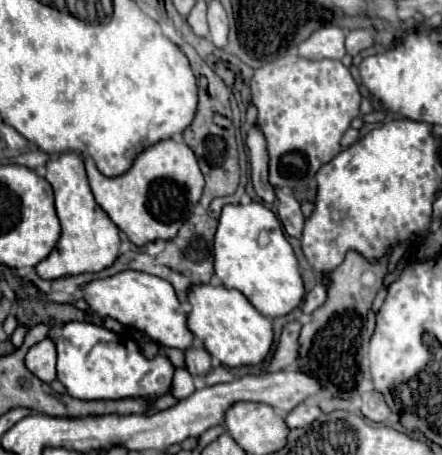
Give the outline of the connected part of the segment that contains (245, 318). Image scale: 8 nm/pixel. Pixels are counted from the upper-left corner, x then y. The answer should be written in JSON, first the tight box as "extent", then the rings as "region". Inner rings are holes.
{"extent":[188,285,274,367],"region":[[[194,285],[190,289],[190,305],[192,311],[188,313],[188,329],[194,333],[194,337],[204,341],[206,351],[222,361],[226,367],[244,367],[244,365],[260,365],[270,349],[272,349],[272,341],[274,341],[274,331],[272,331],[272,321],[266,319],[264,315],[260,315],[252,303],[236,289],[226,289],[222,285]]]}

